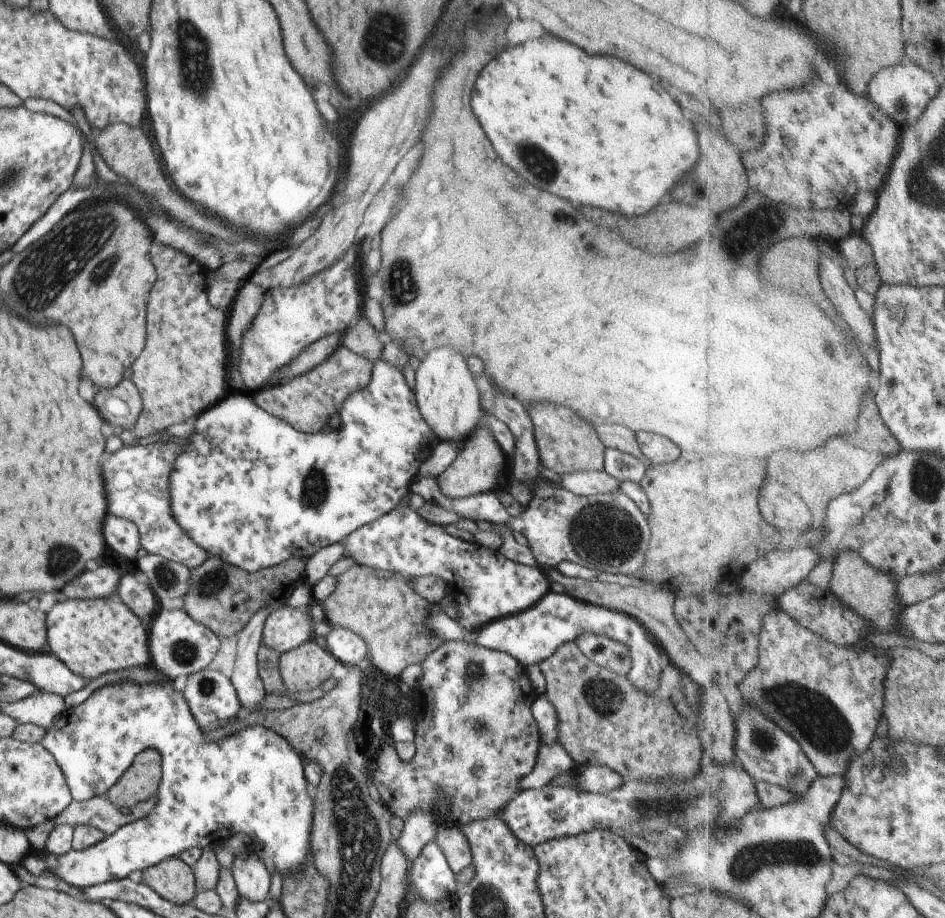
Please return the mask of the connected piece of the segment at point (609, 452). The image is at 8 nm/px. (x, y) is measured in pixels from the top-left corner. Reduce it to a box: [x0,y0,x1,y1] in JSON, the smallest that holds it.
[603,448,647,484]

